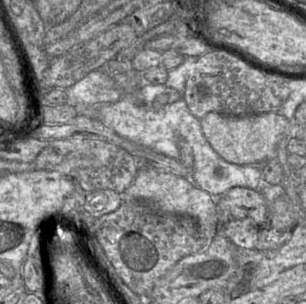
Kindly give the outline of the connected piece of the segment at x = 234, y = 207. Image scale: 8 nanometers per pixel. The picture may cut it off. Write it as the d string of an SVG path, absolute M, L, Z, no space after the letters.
M235 186L218 199L218 209L227 217L252 220L258 227L267 225L269 206L259 189Z

